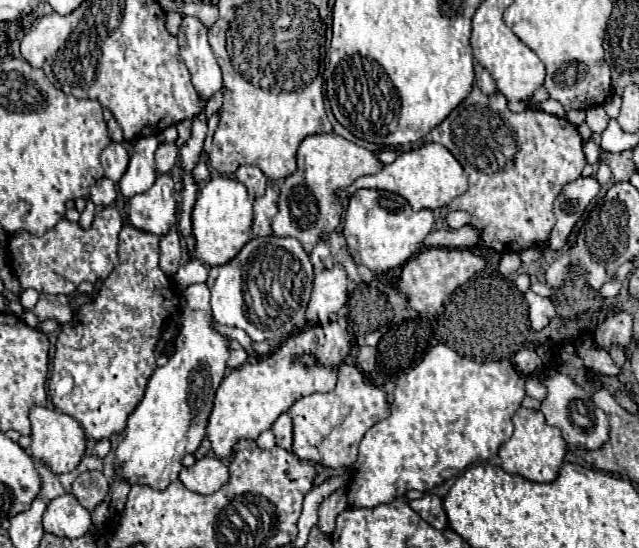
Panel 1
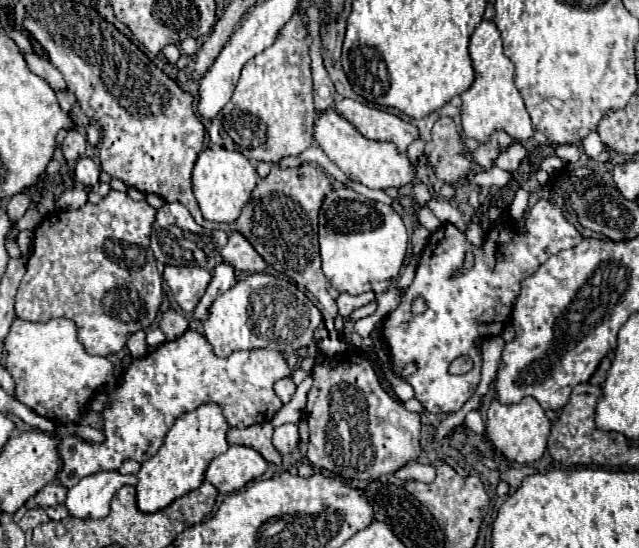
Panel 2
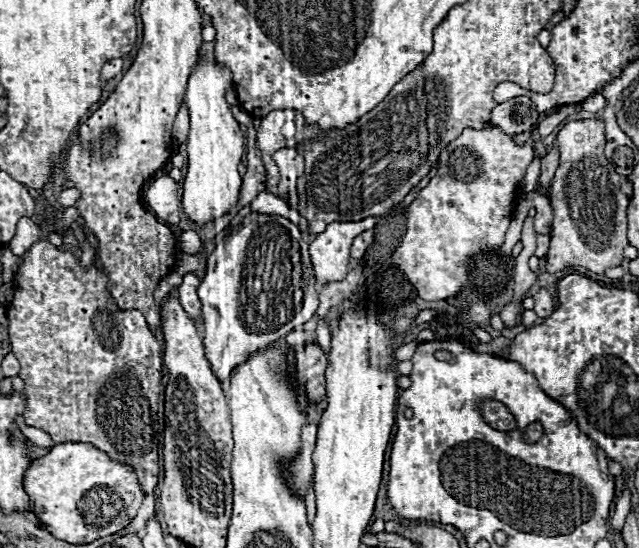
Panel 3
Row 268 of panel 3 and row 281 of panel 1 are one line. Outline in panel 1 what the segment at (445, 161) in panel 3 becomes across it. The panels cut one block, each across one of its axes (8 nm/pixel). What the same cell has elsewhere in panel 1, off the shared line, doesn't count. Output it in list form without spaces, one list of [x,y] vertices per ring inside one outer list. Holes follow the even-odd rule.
[[[426,248],[414,258],[410,258],[402,268],[402,278],[398,290],[410,296],[410,308],[418,314],[434,314],[442,308],[444,300],[464,282],[468,282],[476,272],[486,266],[486,260],[474,256],[466,248]]]

